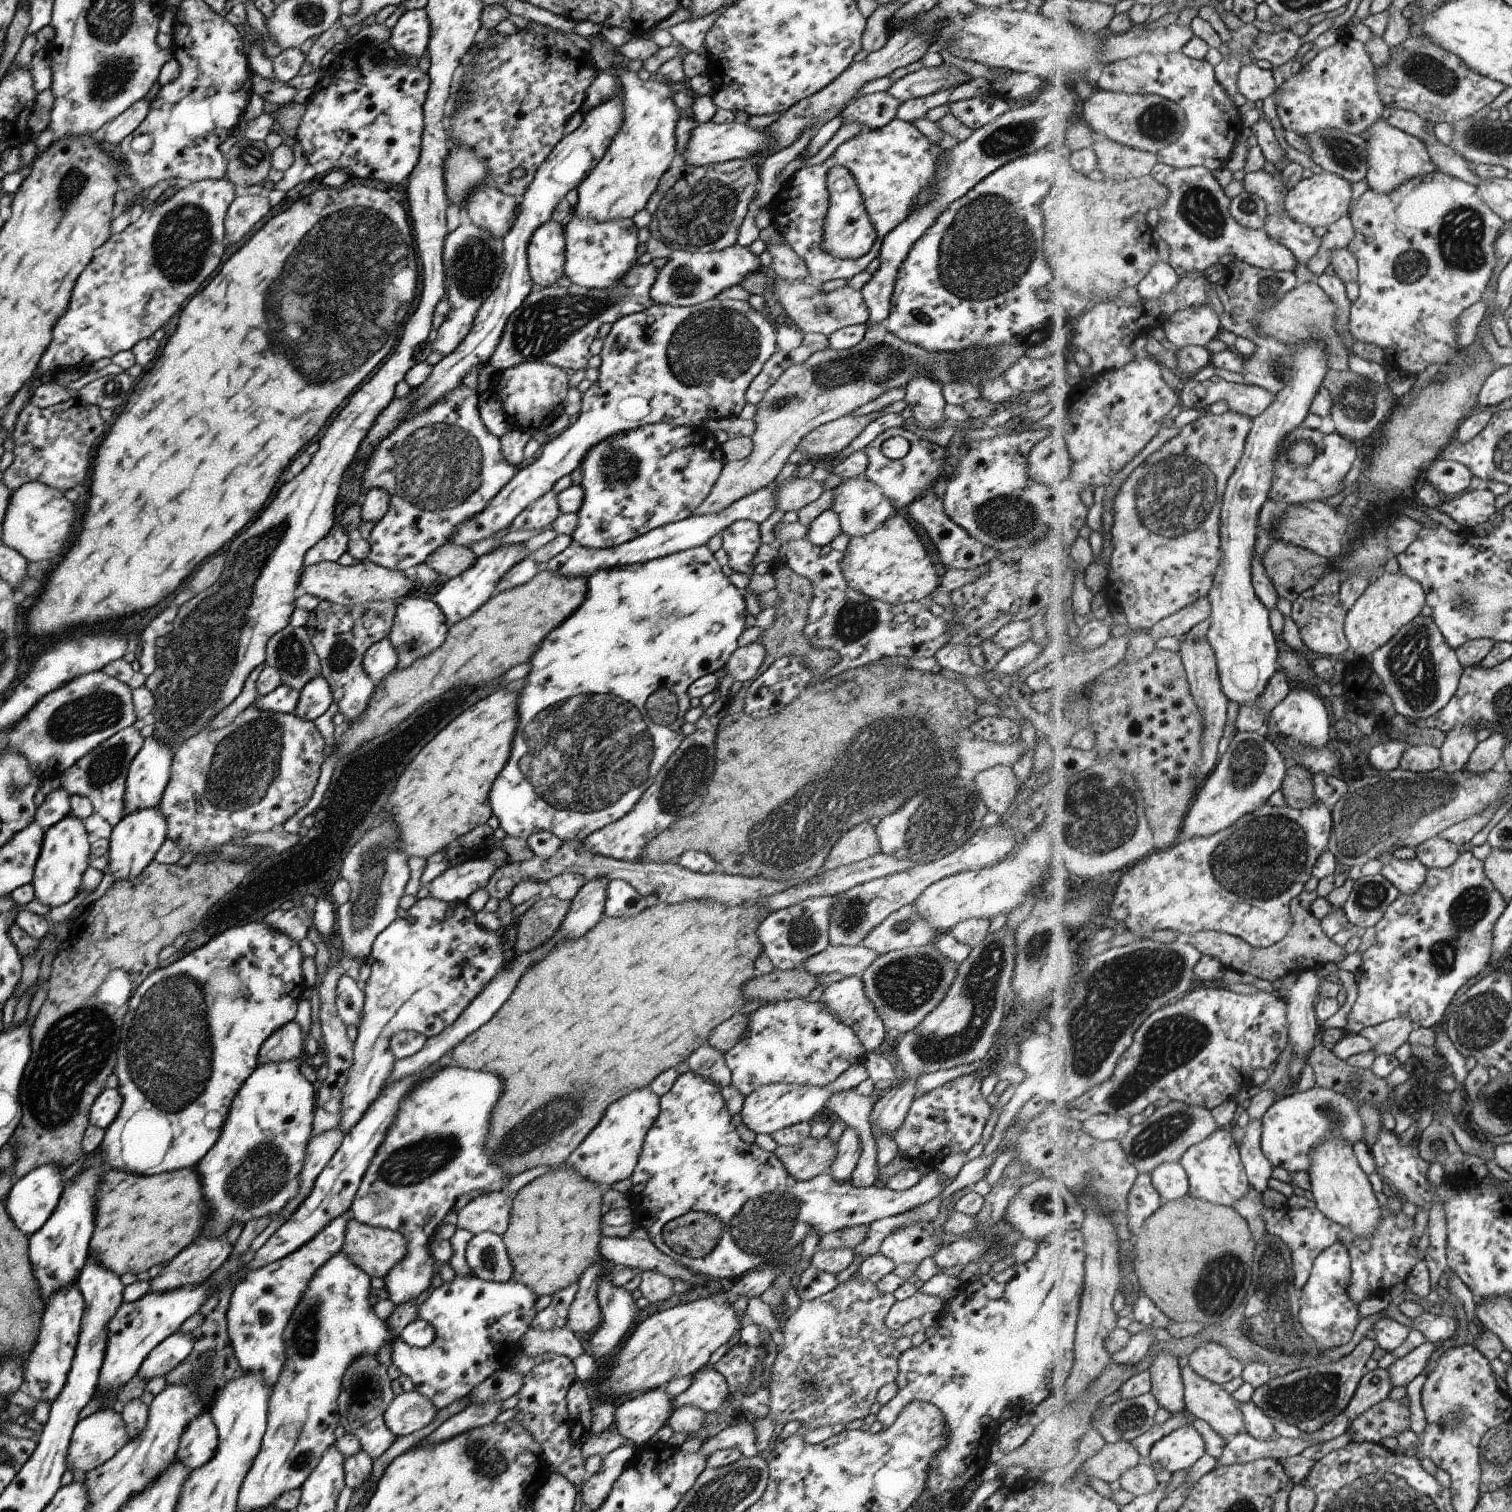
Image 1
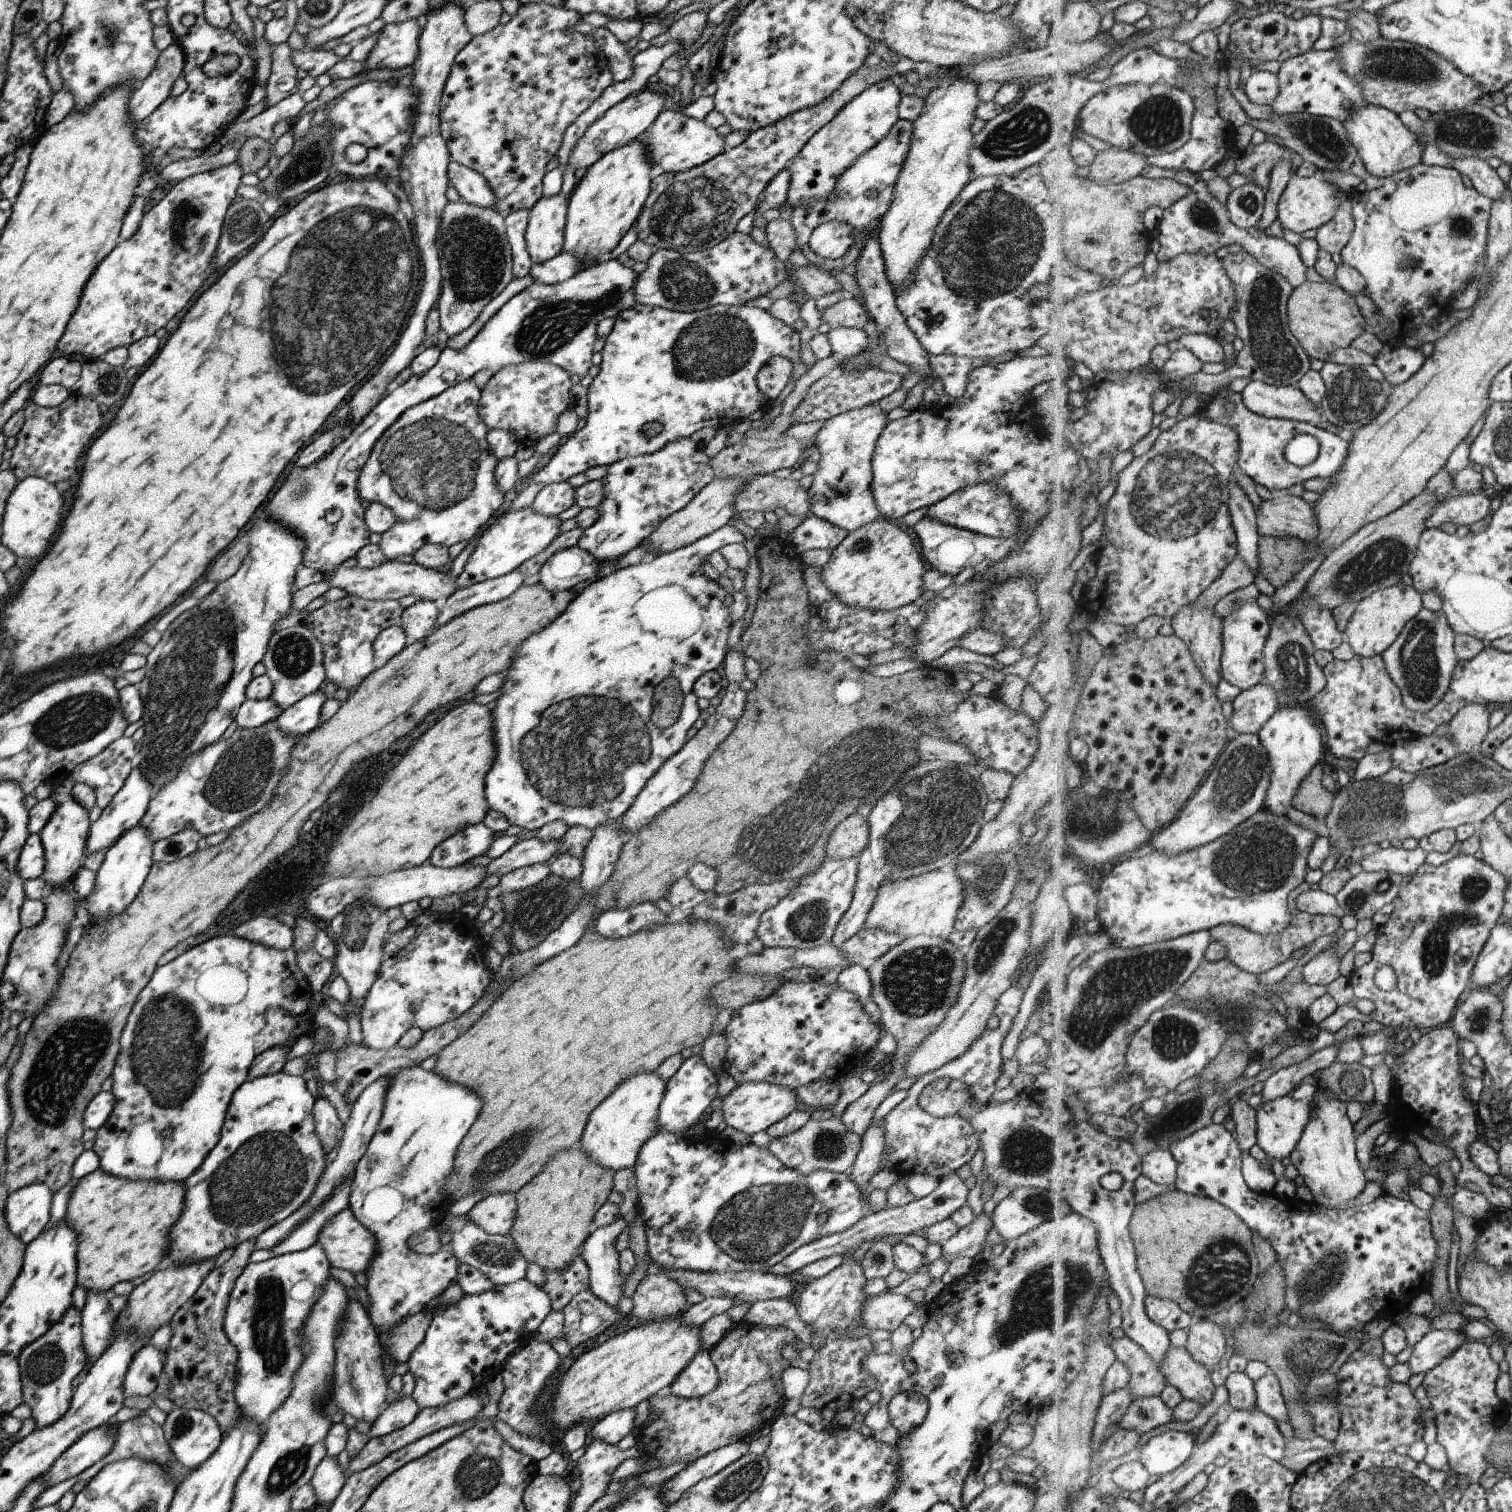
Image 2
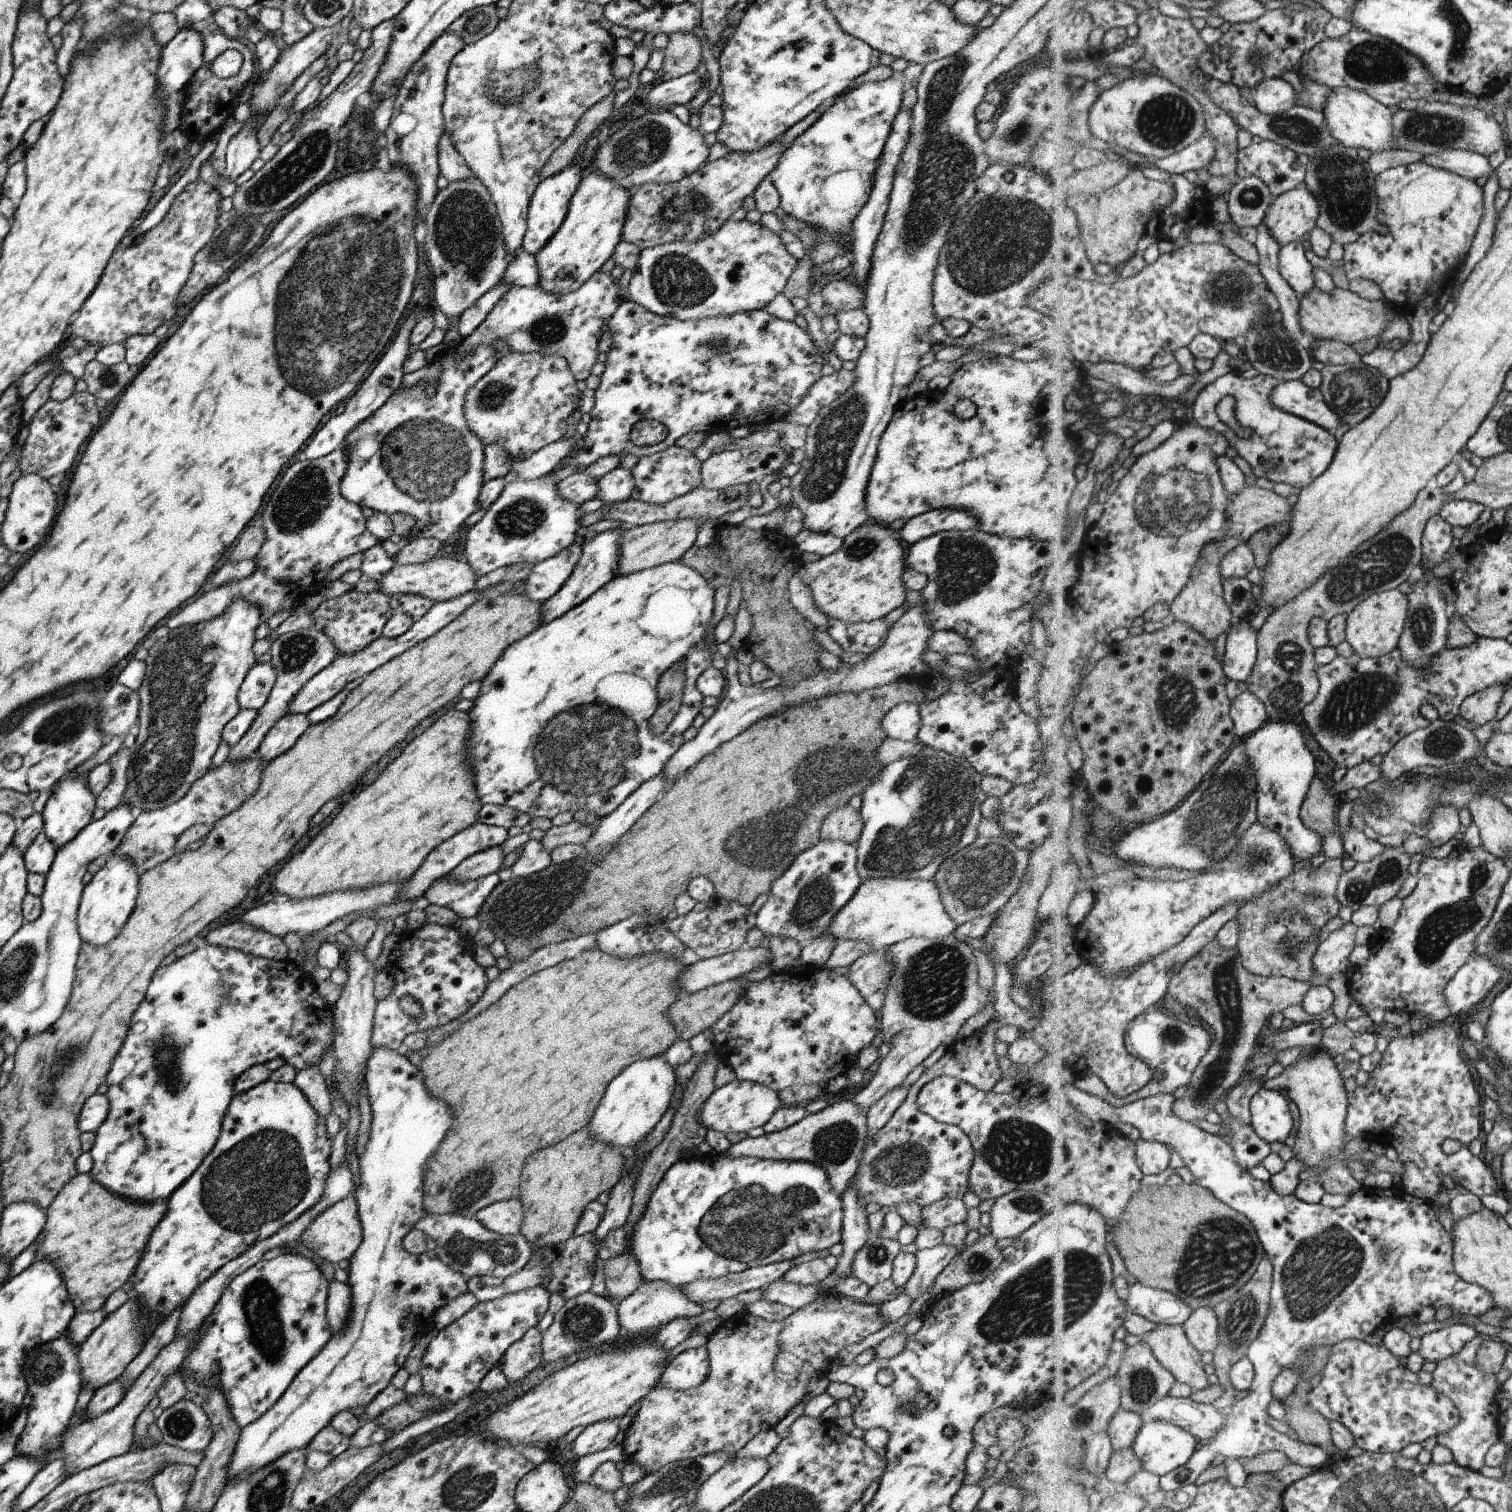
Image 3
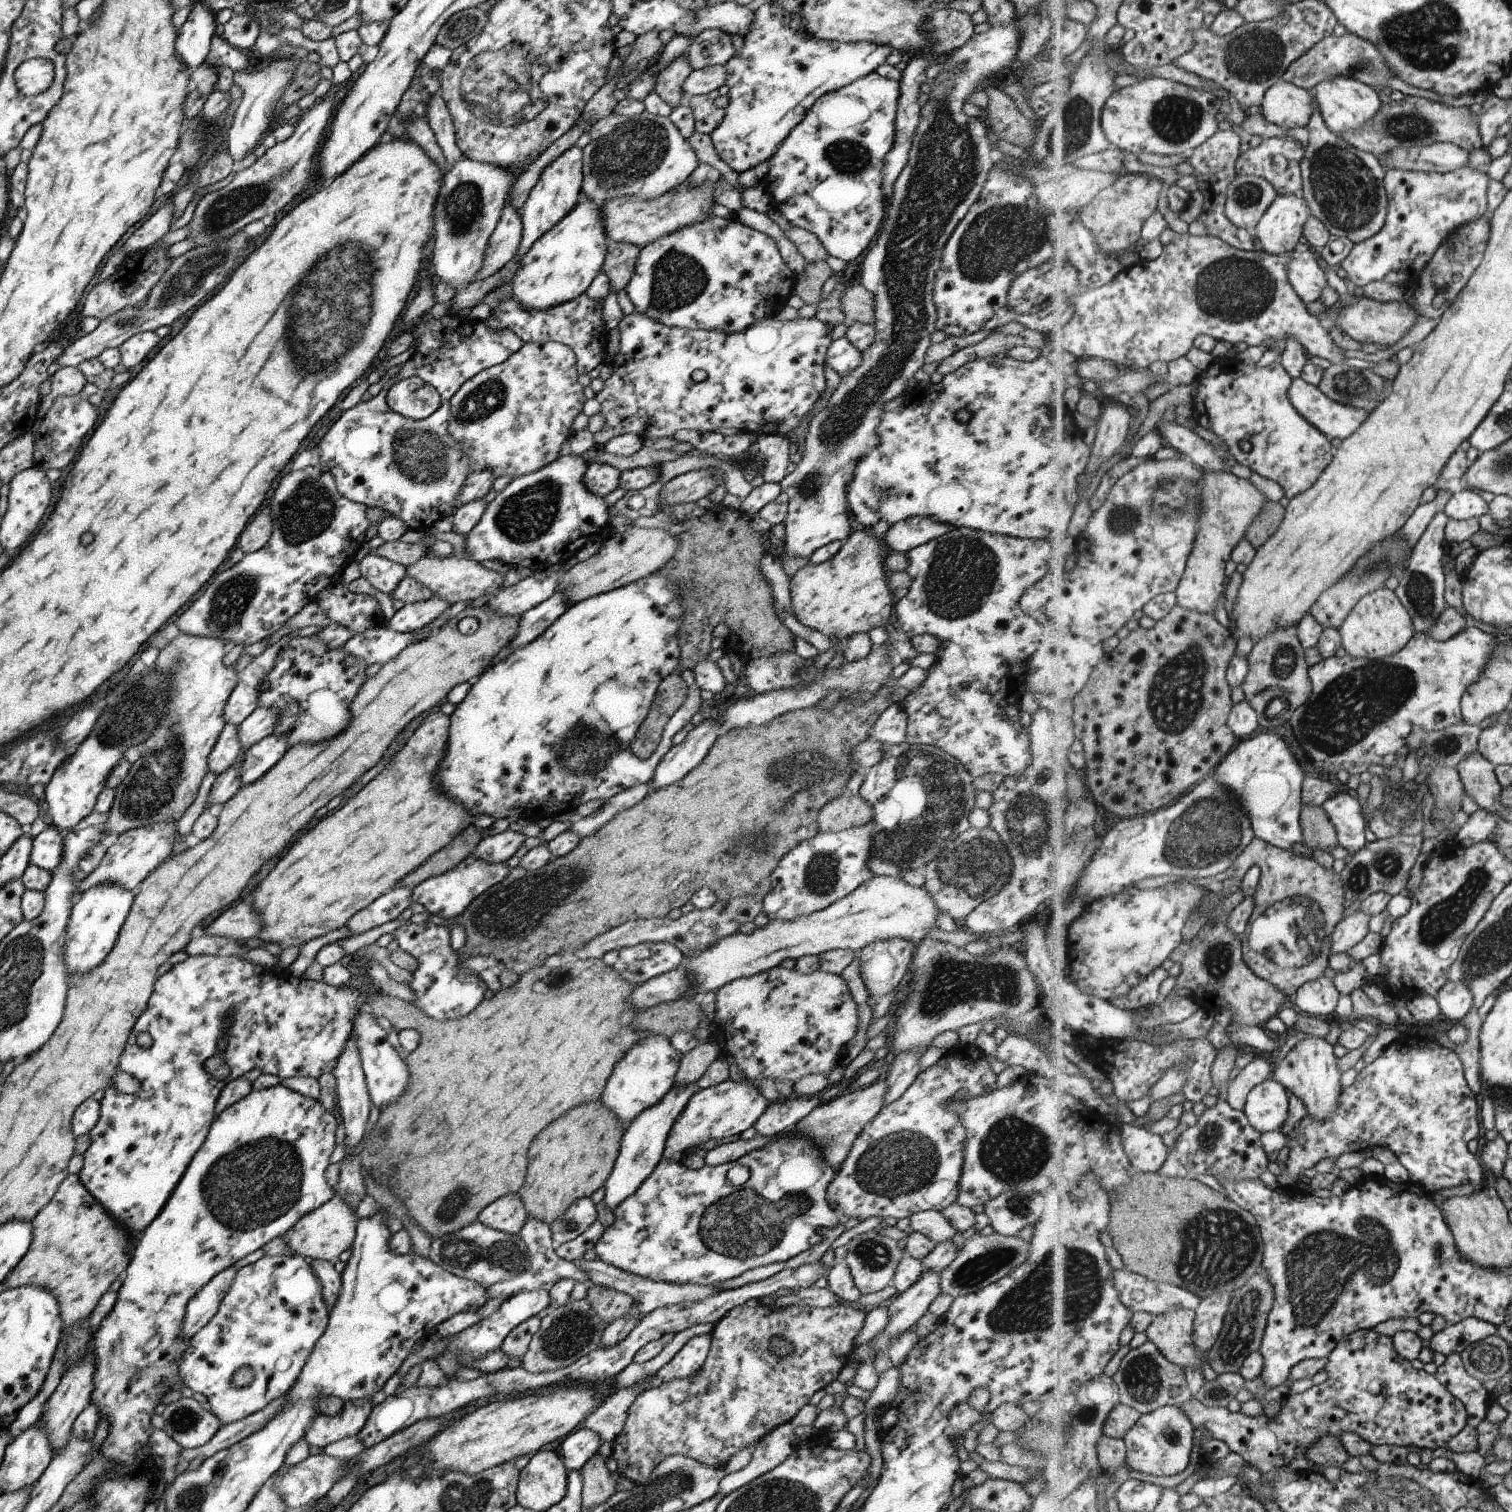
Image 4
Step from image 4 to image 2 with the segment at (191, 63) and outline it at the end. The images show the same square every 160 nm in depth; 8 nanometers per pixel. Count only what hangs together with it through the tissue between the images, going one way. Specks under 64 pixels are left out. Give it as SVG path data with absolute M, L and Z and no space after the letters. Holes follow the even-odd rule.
M171 43L167 48L164 48L162 51L160 51L159 56L156 58L153 70L150 70L150 73L140 82L140 84L133 90L129 102L128 102L128 115L130 116L130 121L134 122L134 128L135 124L137 124L139 121L142 121L145 117L148 117L153 110L161 104L168 96L169 96L169 90L171 90L171 86L173 86L173 81L175 78L177 78L180 73L182 72L182 68L184 65L184 54L181 50L181 47L178 45L178 43Z

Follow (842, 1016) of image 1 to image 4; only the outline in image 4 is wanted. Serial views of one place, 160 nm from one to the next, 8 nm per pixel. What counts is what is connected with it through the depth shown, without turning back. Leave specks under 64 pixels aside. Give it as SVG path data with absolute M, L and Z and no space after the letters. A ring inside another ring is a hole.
M903 938L877 940L857 952L859 974L868 996L881 997L905 979L915 943Z

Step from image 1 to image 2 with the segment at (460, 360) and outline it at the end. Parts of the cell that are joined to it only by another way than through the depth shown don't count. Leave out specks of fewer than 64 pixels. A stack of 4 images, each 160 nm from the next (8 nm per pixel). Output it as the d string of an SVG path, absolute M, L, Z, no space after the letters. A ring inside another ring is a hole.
M650 87L649 90L637 92L614 104L606 110L597 120L594 120L584 130L580 139L575 143L571 154L568 156L565 167L571 165L574 170L587 168L596 160L599 160L605 153L619 148L643 133L648 126L656 119L656 116L663 108L663 93Z

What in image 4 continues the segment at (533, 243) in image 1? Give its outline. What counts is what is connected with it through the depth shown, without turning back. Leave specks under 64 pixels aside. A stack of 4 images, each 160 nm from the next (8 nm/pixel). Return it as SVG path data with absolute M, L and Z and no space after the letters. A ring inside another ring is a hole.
M571 146L569 150L565 150L561 156L557 156L553 162L549 162L545 166L545 170L539 174L539 180L535 182L535 186L531 188L529 195L520 212L522 232L514 255L515 260L521 259L543 234L546 234L557 222L561 221L579 202L581 197L581 182L583 178L583 154L581 148Z

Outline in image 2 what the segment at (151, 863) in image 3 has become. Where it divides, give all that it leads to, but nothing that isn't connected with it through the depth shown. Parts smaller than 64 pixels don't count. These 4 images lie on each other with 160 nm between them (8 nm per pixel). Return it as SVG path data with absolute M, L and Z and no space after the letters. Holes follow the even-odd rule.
M274 720L267 721L265 724L252 729L235 729L229 738L223 739L221 737L212 745L206 746L204 749L201 749L195 754L188 755L188 757L184 760L184 763L180 766L178 773L172 779L170 779L170 781L165 786L162 786L154 794L153 798L151 798L151 800L147 803L145 814L141 817L141 820L137 826L141 826L141 828L145 828L145 830L147 830L149 838L151 838L153 843L155 841L164 839L165 837L170 837L171 835L174 835L175 833L178 833L180 830L183 830L187 827L195 829L202 837L209 836L209 834L216 832L221 832L221 830L230 831L233 827L240 825L240 822L243 819L250 817L253 813L257 813L262 806L268 805L275 785L285 770L291 747L293 746L293 743L300 738L301 737L296 737L294 739L293 737L282 735L277 730Z

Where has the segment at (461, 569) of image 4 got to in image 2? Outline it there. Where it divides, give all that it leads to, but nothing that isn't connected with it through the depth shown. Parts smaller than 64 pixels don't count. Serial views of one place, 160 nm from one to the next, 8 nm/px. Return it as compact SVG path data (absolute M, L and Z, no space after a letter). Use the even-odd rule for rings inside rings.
M383 561L379 566L372 569L360 568L343 568L337 566L328 572L328 580L332 586L343 588L347 595L361 597L362 599L395 599L403 596L419 596L419 598L428 601L437 600L437 598L447 598L453 591L458 588L456 578L450 575L449 569L443 570L428 569L423 565L411 562Z

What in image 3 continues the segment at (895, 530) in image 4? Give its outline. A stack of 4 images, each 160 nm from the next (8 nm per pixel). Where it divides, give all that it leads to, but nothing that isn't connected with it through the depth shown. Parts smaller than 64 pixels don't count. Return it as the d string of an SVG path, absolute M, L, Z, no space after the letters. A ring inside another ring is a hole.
M933 509L907 519L897 531L898 538L909 546L941 531L964 531L979 528L964 510Z

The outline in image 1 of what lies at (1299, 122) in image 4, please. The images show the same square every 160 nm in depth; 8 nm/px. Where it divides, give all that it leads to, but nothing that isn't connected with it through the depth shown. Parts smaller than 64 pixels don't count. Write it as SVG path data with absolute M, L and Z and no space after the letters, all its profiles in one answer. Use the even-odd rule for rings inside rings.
M1259 62L1242 67L1237 78L1237 88L1243 96L1257 105L1267 96L1273 97L1278 90L1270 67Z

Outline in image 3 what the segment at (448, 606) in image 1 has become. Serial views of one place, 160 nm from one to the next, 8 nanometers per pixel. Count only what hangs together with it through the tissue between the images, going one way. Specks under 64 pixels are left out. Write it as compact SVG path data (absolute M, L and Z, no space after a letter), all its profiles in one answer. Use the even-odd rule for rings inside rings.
M549 473L530 481L514 480L504 484L499 496L471 520L465 534L464 558L477 578L495 570L499 566L509 566L516 562L529 562L536 565L549 557L555 556L567 548L575 540L575 532L579 528L579 518L583 511L579 505L565 500L556 489L557 481L551 480Z

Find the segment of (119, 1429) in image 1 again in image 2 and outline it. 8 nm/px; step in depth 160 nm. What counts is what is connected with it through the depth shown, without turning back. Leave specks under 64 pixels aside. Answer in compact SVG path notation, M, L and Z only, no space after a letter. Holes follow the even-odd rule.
M103 1424L88 1430L66 1448L42 1474L44 1485L48 1488L59 1484L95 1464L110 1451L116 1434L115 1424Z

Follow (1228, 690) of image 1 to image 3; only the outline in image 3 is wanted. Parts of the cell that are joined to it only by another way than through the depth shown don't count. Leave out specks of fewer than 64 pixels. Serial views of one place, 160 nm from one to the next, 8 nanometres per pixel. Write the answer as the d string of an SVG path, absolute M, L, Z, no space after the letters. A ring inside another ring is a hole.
M1247 621L1233 625L1228 632L1224 655L1225 674L1230 680L1246 683L1258 659L1258 631Z

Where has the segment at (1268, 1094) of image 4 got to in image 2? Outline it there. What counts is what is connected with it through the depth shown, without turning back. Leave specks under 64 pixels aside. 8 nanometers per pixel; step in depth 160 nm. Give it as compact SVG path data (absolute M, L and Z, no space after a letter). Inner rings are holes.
M1291 1096L1279 1097L1273 1100L1263 1100L1256 1107L1258 1120L1257 1134L1258 1146L1271 1158L1286 1163L1290 1161L1292 1152L1297 1148L1302 1139L1304 1128L1310 1117L1310 1102L1293 1100Z

